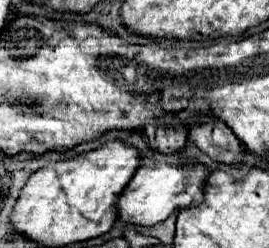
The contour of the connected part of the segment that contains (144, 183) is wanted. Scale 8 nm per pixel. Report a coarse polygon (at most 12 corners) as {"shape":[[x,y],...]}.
{"shape":[[140,164],[116,204],[154,226],[204,198],[202,164]]}

